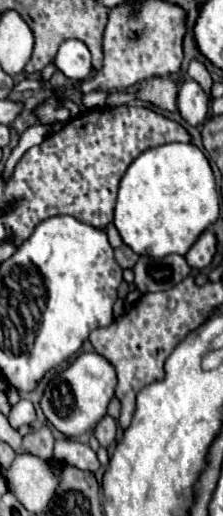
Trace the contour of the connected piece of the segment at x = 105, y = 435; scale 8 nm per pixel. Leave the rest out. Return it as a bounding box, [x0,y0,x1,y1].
[95,415,117,447]

